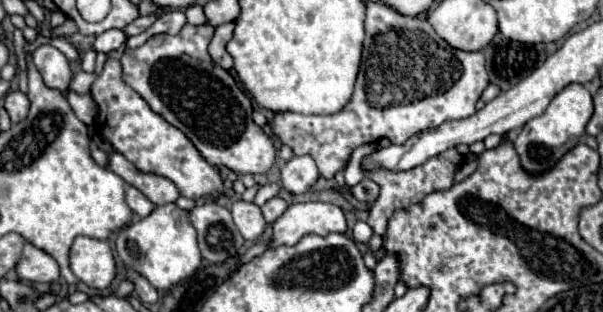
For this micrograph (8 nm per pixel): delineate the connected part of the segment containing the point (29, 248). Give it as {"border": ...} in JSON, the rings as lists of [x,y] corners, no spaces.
{"border":[[[26,243],[22,257],[16,265],[16,275],[20,281],[28,283],[54,283],[60,279],[58,263],[44,251]]]}

